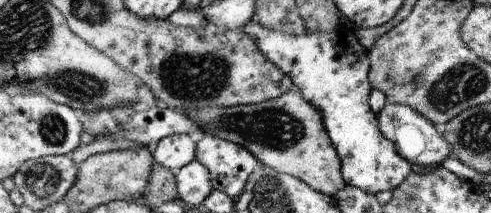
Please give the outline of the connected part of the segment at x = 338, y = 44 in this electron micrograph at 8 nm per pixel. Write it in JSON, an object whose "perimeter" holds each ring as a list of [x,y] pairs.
{"perimeter":[[[256,19],[244,27],[247,35],[254,36],[260,51],[280,69],[292,77],[295,83],[294,89],[315,105],[323,115],[323,123],[327,129],[327,135],[339,153],[342,161],[342,175],[347,185],[359,188],[376,196],[385,190],[394,190],[401,185],[411,173],[411,165],[404,157],[401,157],[395,149],[394,143],[386,140],[381,135],[377,115],[372,112],[368,104],[372,87],[368,80],[369,58],[366,49],[360,45],[360,41],[352,31],[344,30],[341,33],[307,33],[305,35],[287,35],[281,32],[262,28]]]}

